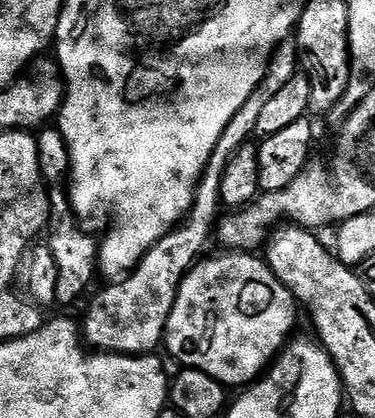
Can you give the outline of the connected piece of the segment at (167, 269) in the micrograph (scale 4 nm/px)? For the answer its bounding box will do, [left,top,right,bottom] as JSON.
[83,40,298,354]

